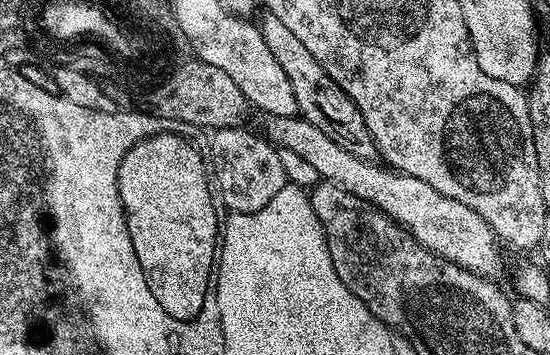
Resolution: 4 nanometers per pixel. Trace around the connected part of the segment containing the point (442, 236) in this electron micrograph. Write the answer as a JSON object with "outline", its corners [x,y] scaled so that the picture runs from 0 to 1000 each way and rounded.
{"outline":[[[515,327],[515,335],[518,389],[511,389],[504,411],[518,400],[511,420],[536,428],[549,451],[558,451],[558,462],[573,470],[578,504],[616,518],[616,530],[673,569],[802,727],[820,732],[875,783],[896,789],[905,780],[902,772],[916,766],[918,738],[911,730],[913,696],[904,659],[871,597],[849,586],[849,575],[835,575],[835,563],[820,563],[820,552],[805,552],[805,541],[791,541],[784,518],[769,518],[769,507],[755,496],[733,490],[691,454],[645,439],[631,428],[631,417],[616,417],[595,372],[580,372],[573,349],[551,330]]]}

